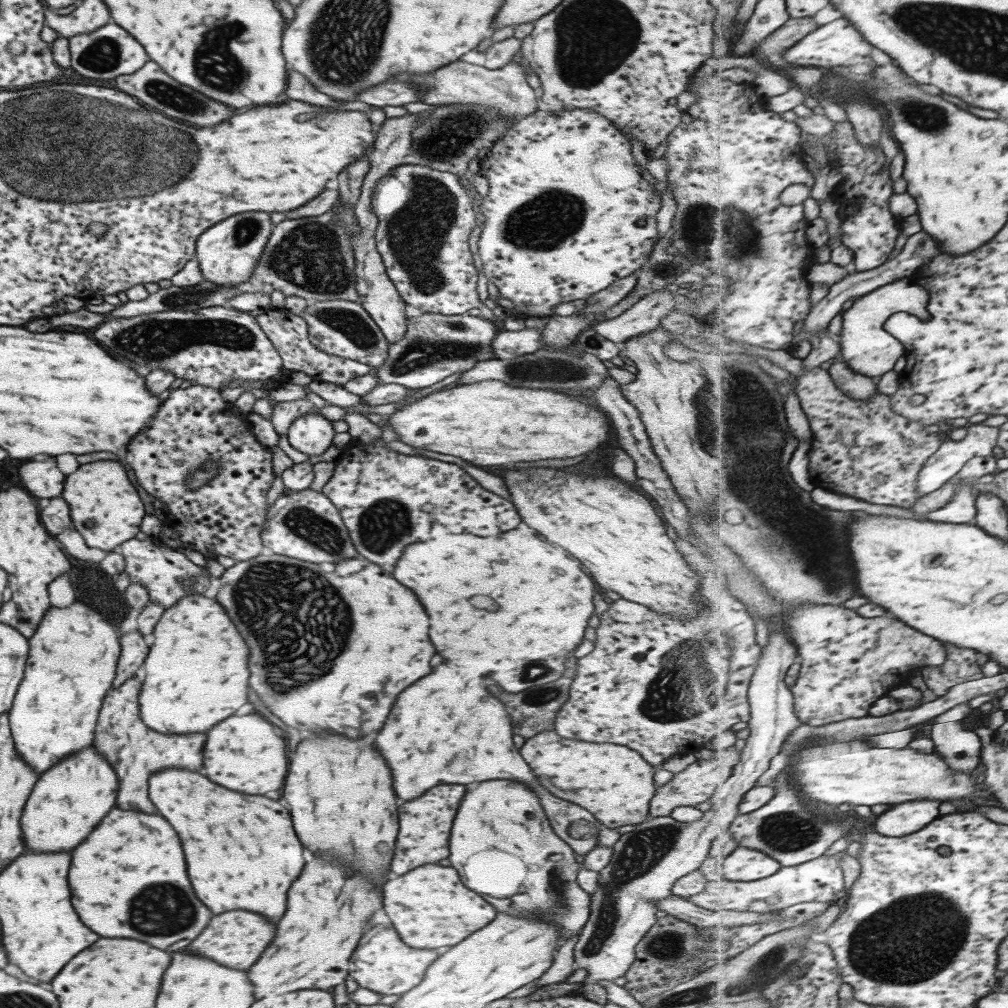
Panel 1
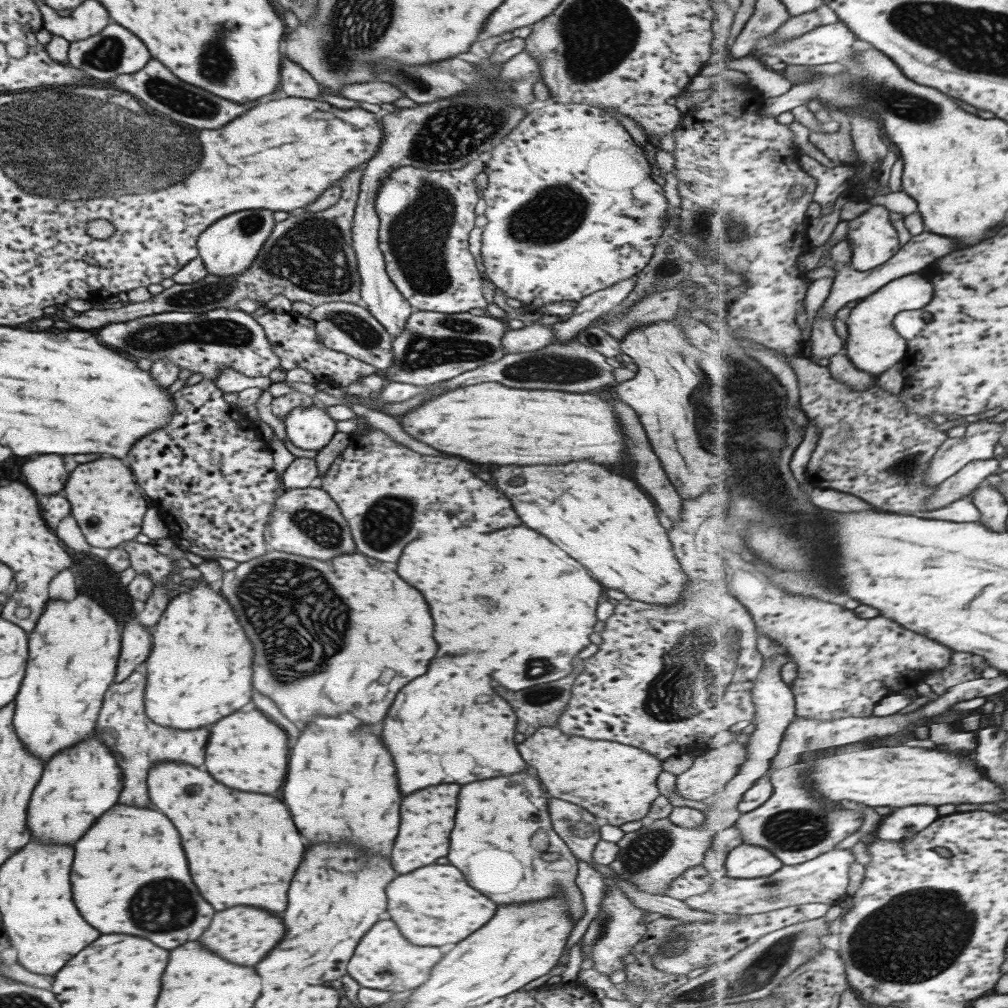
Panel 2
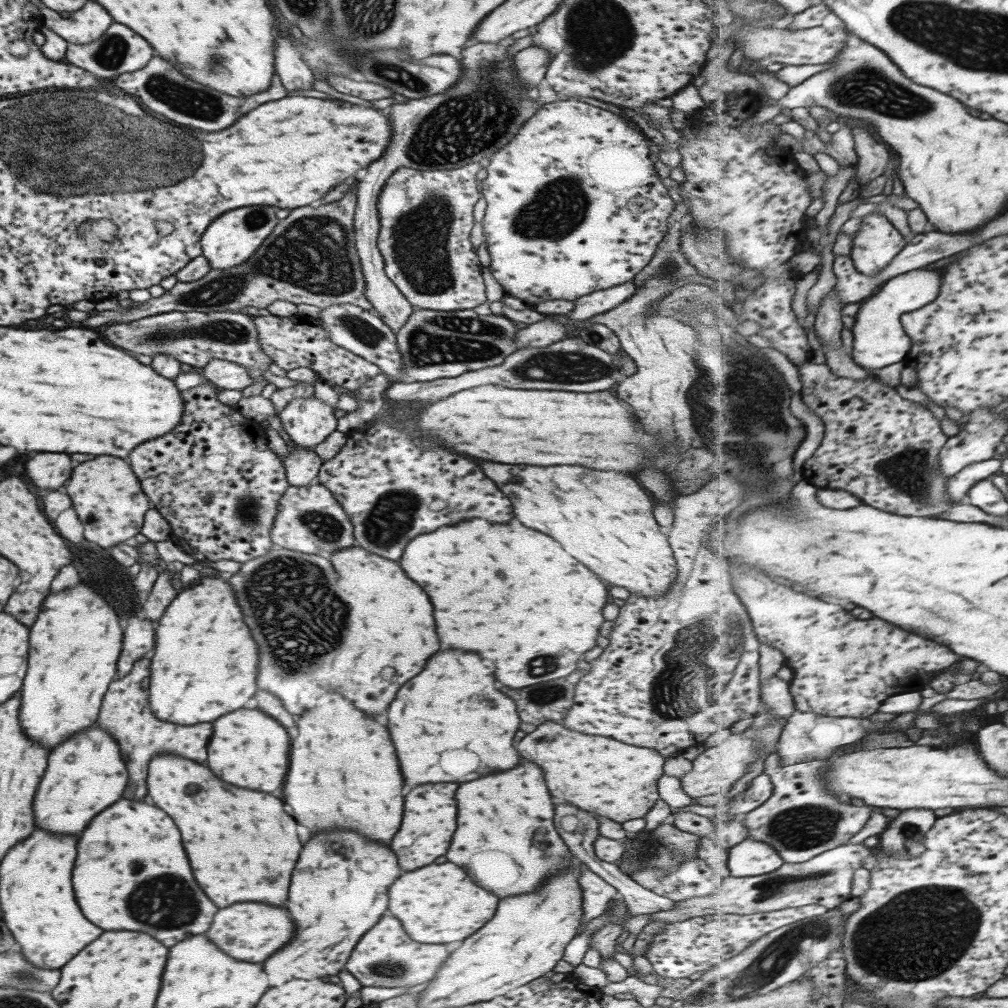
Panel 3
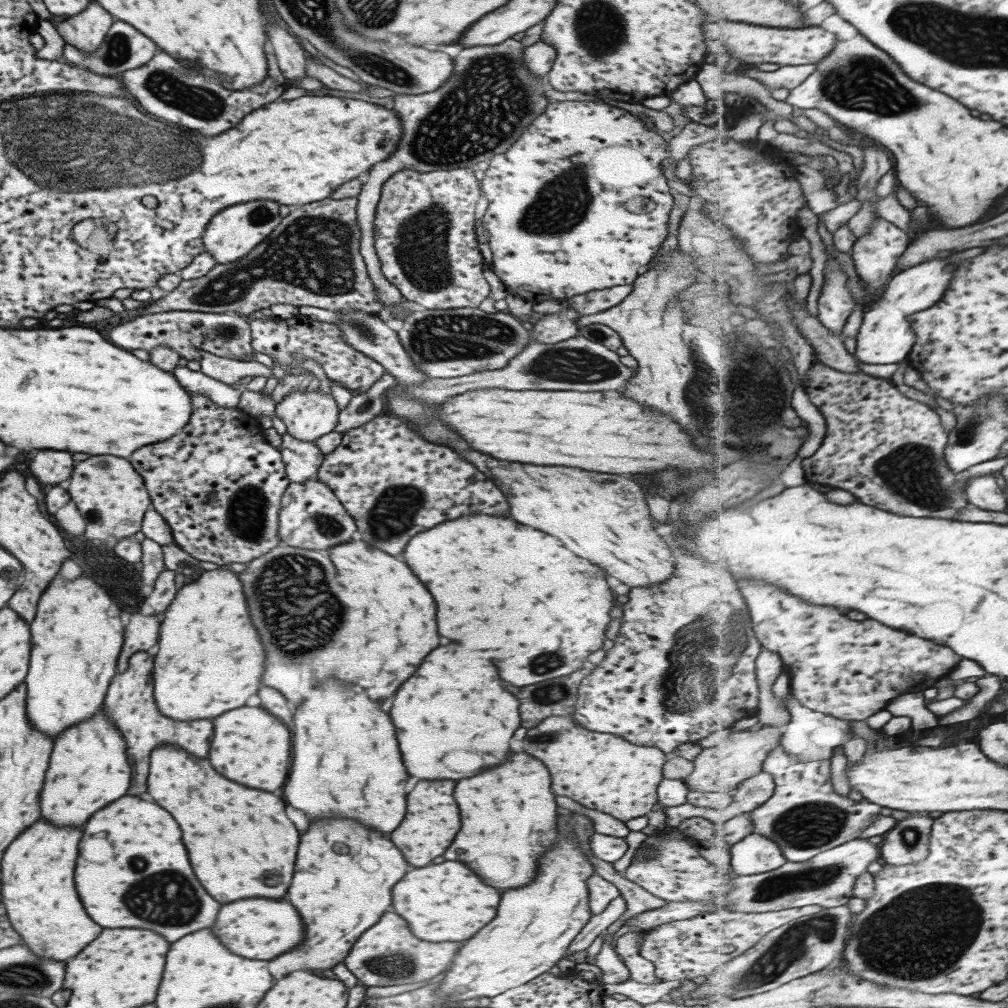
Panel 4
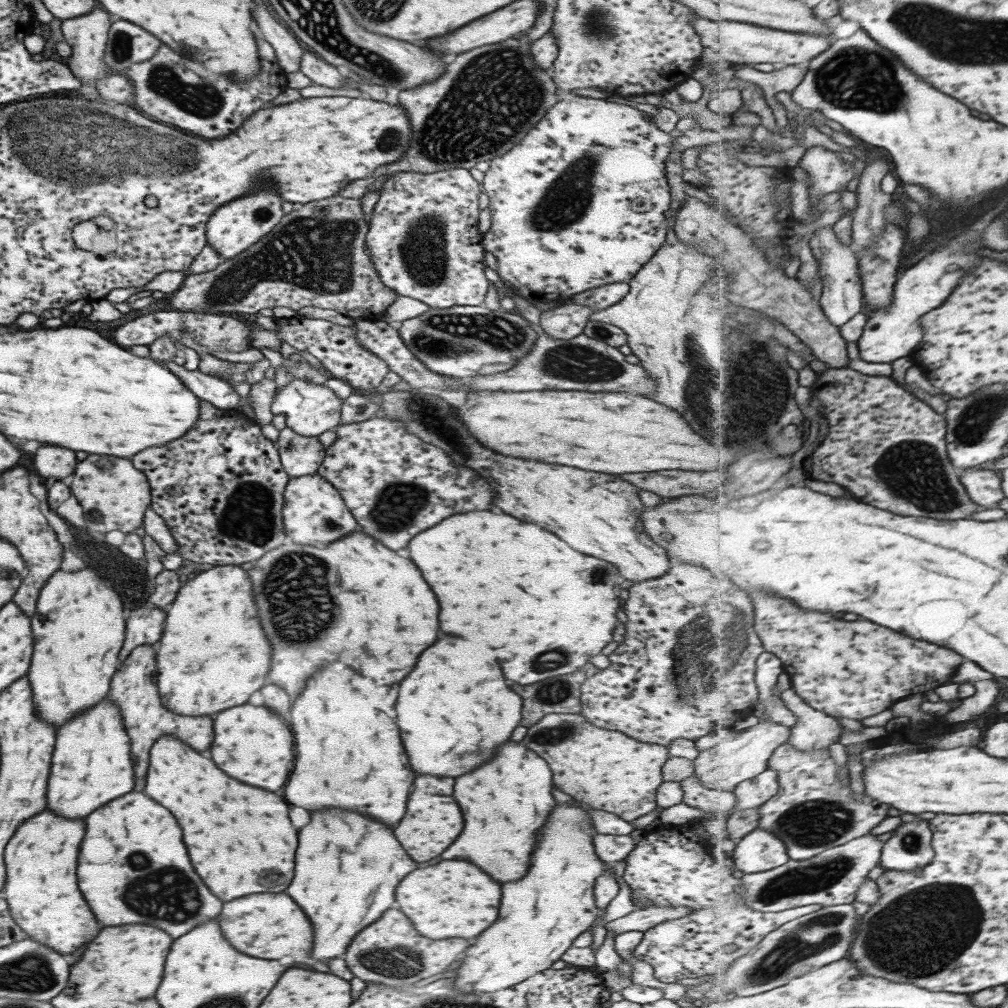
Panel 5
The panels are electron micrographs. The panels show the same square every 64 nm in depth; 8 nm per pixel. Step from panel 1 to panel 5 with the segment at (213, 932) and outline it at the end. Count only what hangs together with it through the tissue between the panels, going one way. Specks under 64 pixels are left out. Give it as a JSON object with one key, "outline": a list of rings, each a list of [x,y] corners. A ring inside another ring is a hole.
{"outline":[[[255,894],[255,896],[243,896],[237,900],[229,900],[223,904],[221,912],[217,916],[219,933],[229,942],[229,945],[237,952],[243,952],[253,958],[265,958],[265,960],[277,960],[281,956],[295,956],[303,962],[307,962],[313,970],[328,973],[326,964],[311,962],[309,950],[311,950],[311,926],[303,912],[295,908],[293,900],[289,896],[281,894]]]}

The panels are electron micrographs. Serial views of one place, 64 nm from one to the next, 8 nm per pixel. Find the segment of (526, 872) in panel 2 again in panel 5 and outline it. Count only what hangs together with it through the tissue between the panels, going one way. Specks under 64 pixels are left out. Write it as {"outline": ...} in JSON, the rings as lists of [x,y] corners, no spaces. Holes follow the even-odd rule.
{"outline":[[[503,744],[491,762],[475,768],[475,772],[469,772],[467,776],[455,778],[453,798],[463,814],[463,832],[449,848],[445,848],[441,858],[471,862],[485,870],[487,876],[491,876],[497,884],[523,878],[529,868],[529,854],[535,848],[535,832],[545,824],[555,806],[551,796],[551,772],[547,764],[519,744]]]}

